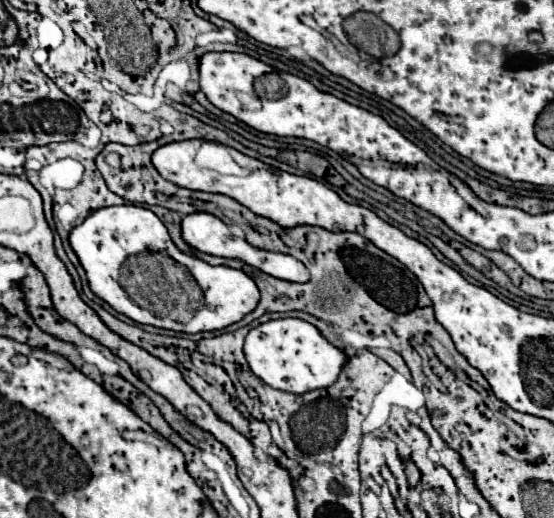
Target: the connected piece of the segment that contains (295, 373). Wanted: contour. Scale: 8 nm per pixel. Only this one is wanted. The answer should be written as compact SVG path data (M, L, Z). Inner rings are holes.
M276 319L254 327L246 337L244 355L252 373L264 383L298 395L332 385L346 361L346 355L328 343L314 325L300 319Z

